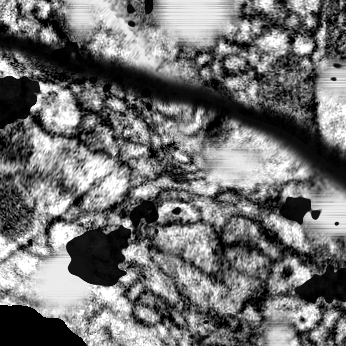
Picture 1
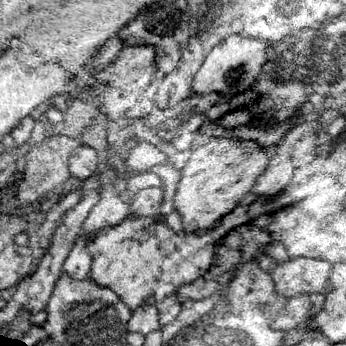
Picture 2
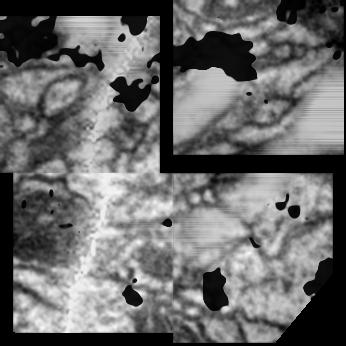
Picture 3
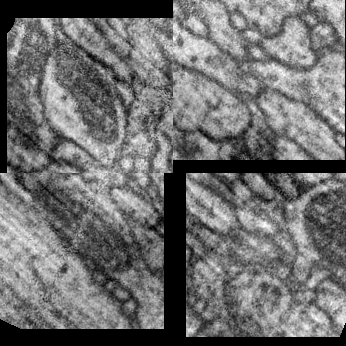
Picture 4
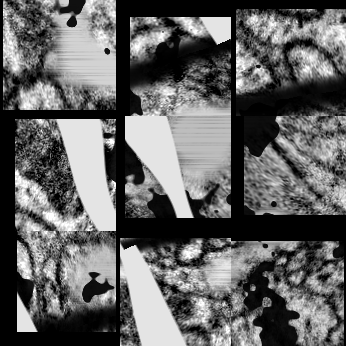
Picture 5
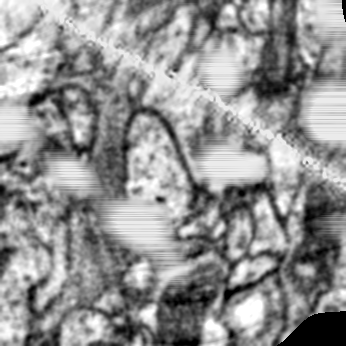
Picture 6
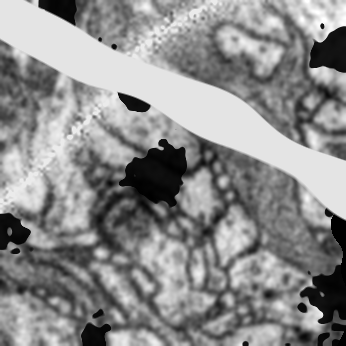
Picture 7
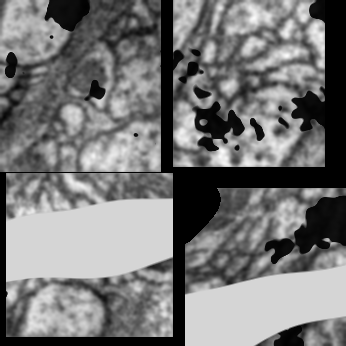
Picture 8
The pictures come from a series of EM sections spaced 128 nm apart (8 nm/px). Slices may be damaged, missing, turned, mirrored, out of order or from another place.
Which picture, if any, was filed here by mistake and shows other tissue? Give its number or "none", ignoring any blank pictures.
none

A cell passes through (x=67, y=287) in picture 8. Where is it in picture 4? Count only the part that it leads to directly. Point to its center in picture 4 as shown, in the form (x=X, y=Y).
(x=192, y=101)

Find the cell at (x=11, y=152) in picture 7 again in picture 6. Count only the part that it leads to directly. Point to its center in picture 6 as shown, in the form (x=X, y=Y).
(x=241, y=229)

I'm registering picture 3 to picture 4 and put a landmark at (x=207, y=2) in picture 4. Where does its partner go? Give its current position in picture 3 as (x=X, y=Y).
(x=278, y=137)

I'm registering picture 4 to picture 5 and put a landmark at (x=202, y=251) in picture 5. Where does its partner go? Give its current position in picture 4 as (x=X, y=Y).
(x=205, y=232)

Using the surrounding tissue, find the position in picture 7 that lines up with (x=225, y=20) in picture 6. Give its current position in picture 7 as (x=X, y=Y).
(x=202, y=278)

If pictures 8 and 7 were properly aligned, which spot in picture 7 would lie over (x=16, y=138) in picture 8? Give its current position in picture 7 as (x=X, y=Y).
(x=284, y=202)

